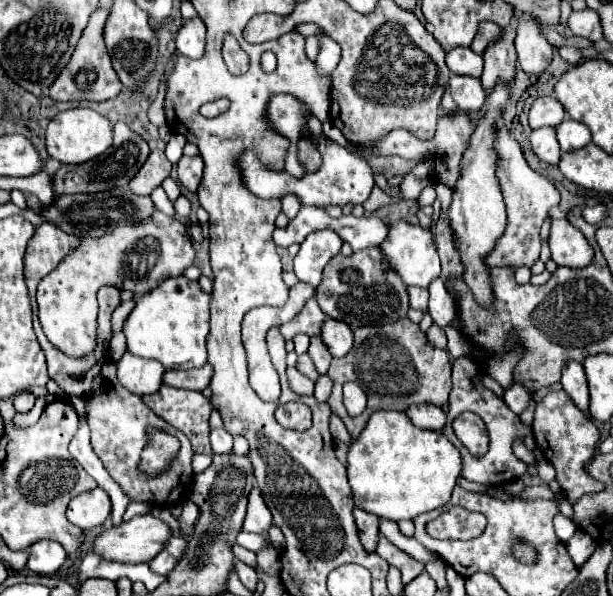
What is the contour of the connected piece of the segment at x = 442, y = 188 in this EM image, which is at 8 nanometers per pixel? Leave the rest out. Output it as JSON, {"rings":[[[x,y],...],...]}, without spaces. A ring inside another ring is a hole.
{"rings":[[[435,181],[435,185],[433,185],[433,187],[435,187],[435,191],[437,191],[437,199],[441,201],[441,207],[445,207],[445,209],[447,209],[447,205],[451,203],[451,189],[449,189],[445,183],[441,185],[439,181]]]}

